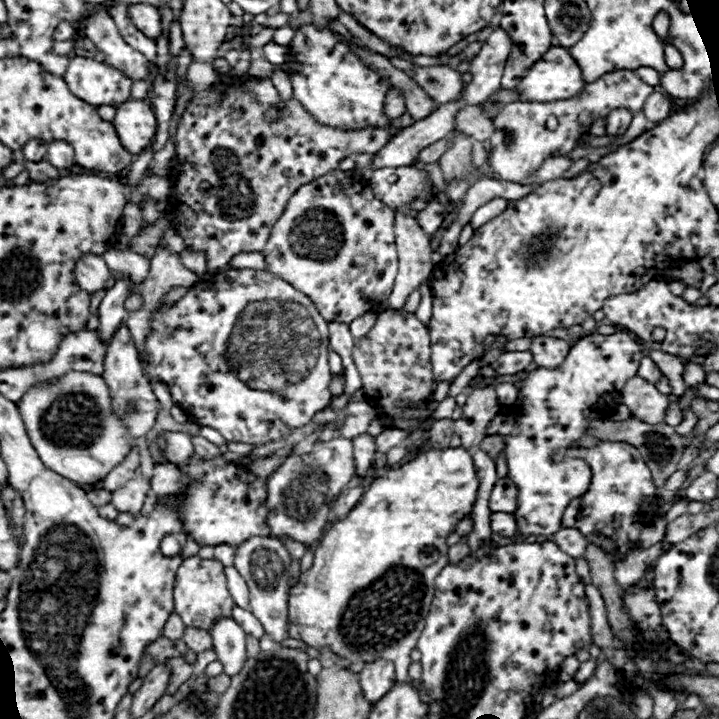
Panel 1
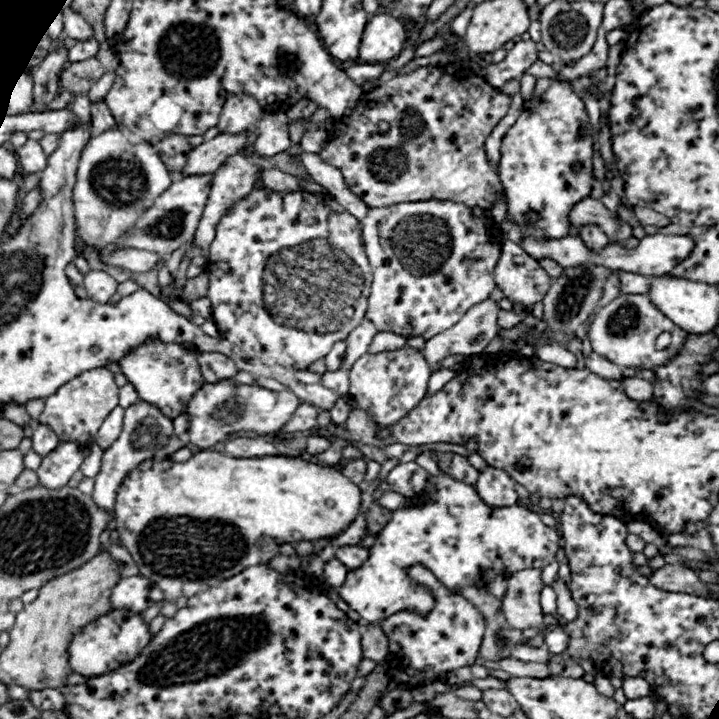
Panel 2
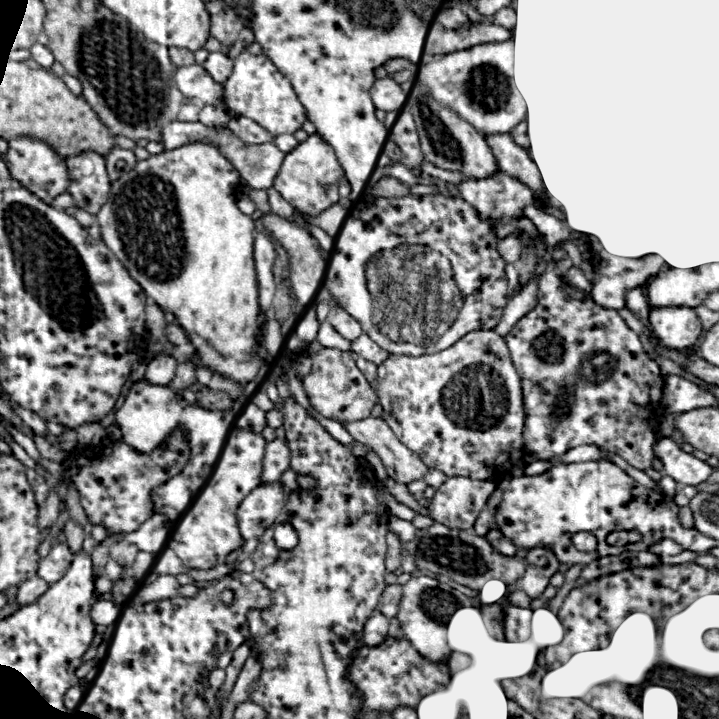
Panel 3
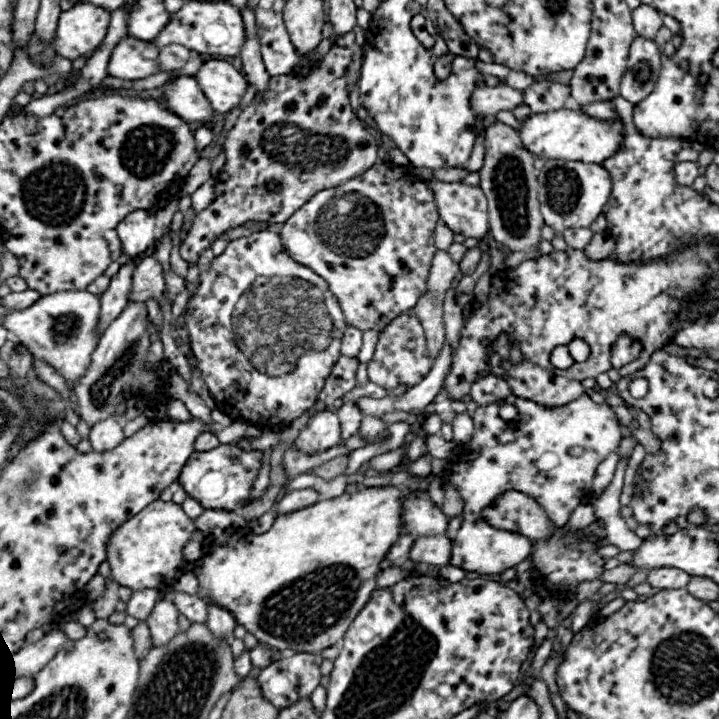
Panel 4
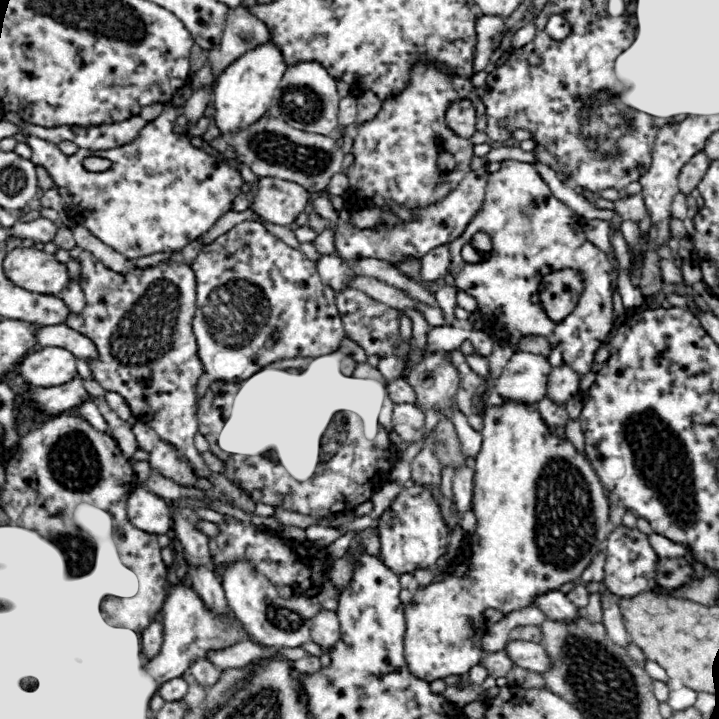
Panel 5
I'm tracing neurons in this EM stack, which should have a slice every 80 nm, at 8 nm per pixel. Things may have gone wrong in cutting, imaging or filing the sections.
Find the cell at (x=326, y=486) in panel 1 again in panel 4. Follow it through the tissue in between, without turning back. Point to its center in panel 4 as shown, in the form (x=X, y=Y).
(x=320, y=434)

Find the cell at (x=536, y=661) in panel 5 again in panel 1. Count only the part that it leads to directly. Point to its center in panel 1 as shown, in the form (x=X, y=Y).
(x=229, y=636)

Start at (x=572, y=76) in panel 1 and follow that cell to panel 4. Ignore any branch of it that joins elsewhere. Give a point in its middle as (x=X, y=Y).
(x=569, y=135)

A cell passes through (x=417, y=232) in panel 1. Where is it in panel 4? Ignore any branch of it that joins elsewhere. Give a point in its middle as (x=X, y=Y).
(x=443, y=271)

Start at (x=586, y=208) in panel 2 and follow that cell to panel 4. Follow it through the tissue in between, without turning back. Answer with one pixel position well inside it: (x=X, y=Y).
(x=485, y=102)

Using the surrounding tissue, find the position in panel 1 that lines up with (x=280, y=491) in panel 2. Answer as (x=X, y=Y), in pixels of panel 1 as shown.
(x=401, y=508)

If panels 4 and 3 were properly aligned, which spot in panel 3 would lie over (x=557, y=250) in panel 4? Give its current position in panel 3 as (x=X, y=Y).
(x=383, y=577)

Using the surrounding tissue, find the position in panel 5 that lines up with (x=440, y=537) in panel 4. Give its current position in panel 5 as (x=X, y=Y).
(x=557, y=362)

